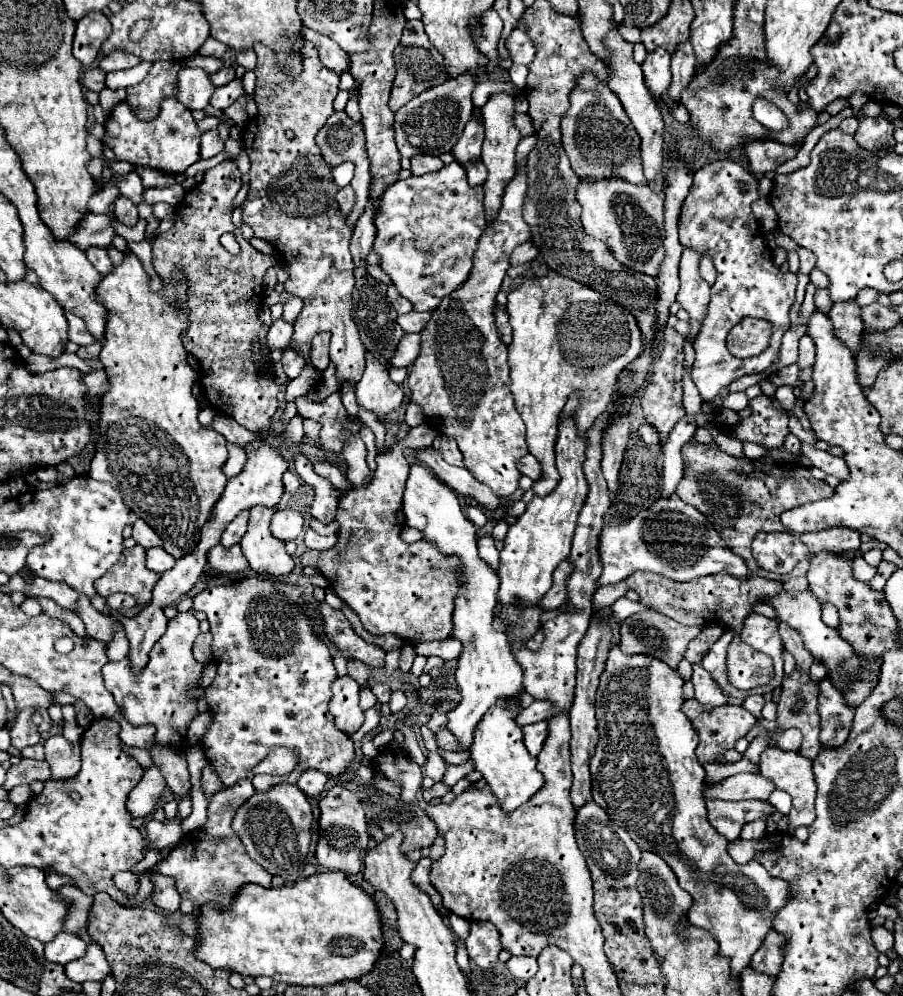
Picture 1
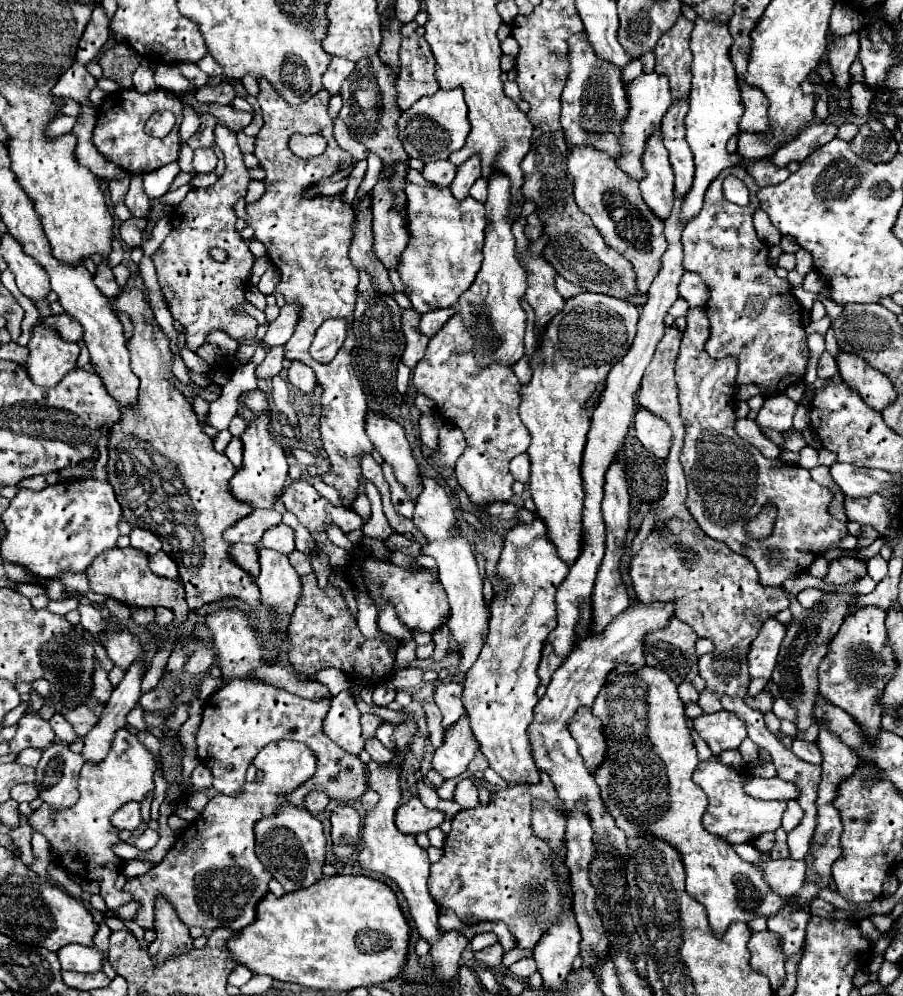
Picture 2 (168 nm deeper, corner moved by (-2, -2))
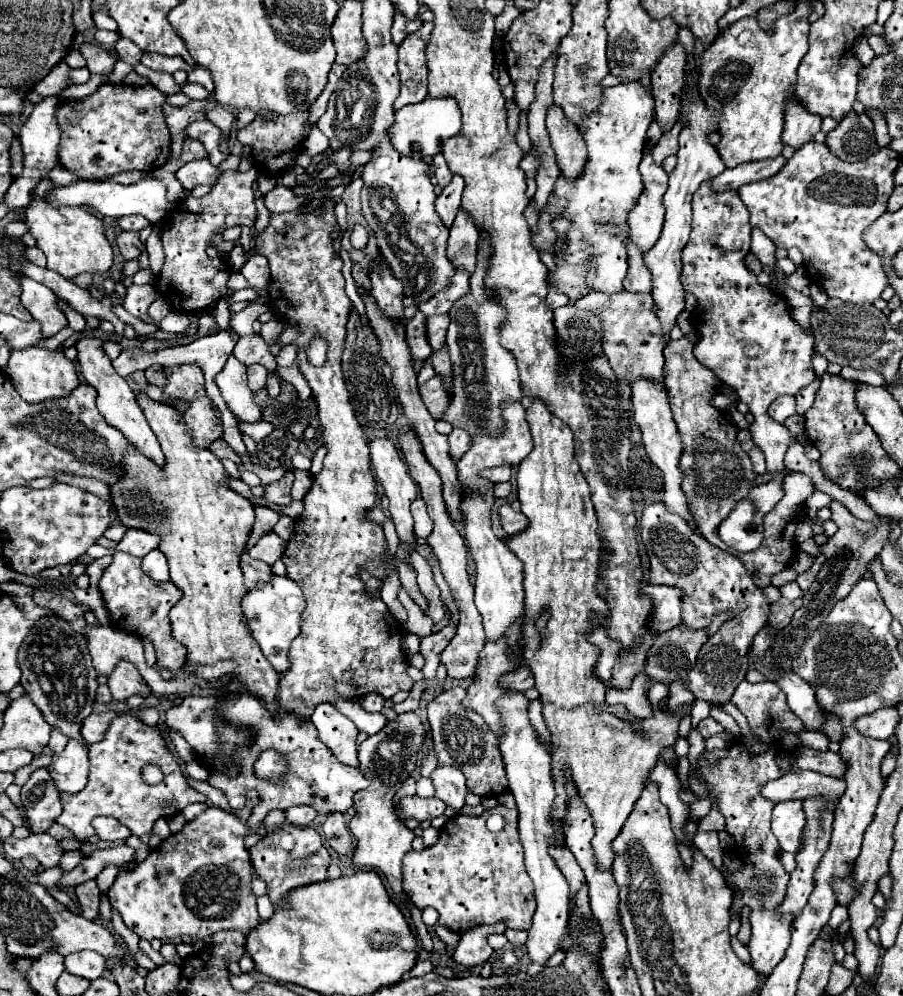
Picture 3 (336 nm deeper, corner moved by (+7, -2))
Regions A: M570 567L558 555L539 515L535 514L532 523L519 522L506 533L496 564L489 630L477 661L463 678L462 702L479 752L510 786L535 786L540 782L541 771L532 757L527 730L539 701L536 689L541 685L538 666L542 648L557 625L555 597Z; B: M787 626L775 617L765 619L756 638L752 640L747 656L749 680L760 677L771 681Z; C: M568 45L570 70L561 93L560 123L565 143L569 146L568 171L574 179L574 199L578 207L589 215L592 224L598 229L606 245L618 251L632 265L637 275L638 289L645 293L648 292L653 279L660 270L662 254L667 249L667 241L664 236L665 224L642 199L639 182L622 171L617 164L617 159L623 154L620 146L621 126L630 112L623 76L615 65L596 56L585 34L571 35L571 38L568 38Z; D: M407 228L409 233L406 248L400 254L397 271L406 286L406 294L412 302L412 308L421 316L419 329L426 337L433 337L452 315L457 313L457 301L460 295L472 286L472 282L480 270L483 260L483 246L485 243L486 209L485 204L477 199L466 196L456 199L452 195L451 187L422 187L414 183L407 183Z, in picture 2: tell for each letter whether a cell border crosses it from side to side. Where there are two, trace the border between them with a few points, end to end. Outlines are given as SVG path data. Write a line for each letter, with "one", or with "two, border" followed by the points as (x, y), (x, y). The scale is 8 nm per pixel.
A: one
B: one
C: two, border (569, 148), (581, 145), (593, 146), (598, 150), (606, 152), (616, 160)
D: two, border (455, 305), (428, 310), (420, 315)

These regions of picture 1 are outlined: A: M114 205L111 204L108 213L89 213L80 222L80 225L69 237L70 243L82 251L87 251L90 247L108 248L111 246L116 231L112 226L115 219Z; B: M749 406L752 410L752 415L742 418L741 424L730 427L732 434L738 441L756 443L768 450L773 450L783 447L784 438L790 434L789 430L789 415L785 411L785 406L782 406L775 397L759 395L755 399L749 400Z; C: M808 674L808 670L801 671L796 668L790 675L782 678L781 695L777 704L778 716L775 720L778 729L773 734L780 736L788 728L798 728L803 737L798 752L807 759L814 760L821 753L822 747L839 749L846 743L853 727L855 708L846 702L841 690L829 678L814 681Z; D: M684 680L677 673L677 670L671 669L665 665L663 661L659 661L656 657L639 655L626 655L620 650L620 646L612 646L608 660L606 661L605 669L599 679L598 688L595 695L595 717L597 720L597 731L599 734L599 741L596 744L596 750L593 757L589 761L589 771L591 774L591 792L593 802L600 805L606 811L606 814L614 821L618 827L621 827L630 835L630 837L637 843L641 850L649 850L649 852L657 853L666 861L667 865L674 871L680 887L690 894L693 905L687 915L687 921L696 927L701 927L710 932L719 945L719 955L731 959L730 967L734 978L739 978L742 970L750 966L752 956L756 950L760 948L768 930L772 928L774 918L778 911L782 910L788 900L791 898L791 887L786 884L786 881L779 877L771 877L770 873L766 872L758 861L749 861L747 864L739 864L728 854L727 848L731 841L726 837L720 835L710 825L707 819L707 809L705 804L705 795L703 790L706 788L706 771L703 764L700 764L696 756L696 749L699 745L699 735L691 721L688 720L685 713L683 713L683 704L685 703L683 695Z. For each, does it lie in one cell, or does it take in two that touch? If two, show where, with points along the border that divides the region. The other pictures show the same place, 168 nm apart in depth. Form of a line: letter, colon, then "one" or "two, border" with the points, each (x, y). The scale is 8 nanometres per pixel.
A: one
B: one
C: two, border (819, 681), (816, 711), (819, 722), (818, 740), (823, 746)
D: one

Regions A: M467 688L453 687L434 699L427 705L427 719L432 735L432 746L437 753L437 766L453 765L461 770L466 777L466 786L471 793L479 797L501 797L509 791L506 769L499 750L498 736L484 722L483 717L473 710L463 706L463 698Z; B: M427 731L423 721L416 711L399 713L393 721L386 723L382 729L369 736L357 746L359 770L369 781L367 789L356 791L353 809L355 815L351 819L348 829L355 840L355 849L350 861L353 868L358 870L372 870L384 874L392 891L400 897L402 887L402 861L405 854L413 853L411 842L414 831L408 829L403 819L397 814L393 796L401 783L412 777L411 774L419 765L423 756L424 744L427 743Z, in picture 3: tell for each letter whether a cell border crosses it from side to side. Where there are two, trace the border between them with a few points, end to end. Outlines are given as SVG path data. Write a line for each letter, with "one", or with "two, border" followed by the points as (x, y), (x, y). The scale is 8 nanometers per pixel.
A: one
B: one

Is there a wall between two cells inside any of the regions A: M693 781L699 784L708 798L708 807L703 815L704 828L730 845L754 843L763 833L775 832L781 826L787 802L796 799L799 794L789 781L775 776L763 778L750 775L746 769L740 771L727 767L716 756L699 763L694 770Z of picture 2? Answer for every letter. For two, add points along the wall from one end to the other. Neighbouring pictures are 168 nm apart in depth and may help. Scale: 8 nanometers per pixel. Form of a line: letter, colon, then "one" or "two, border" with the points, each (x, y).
A: two, border (750, 775), (742, 783), (742, 789), (747, 794), (754, 798), (786, 802)

